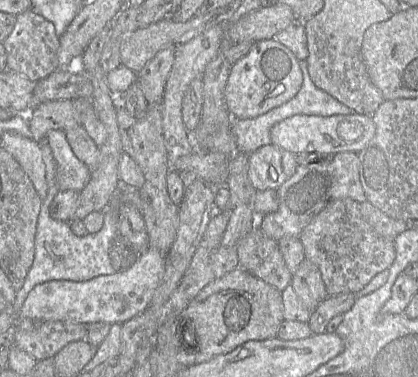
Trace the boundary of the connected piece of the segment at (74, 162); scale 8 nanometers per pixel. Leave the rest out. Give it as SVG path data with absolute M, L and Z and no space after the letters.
M50 130L46 142L57 165L56 182L59 191L82 191L88 184L92 171L73 153L64 130Z

